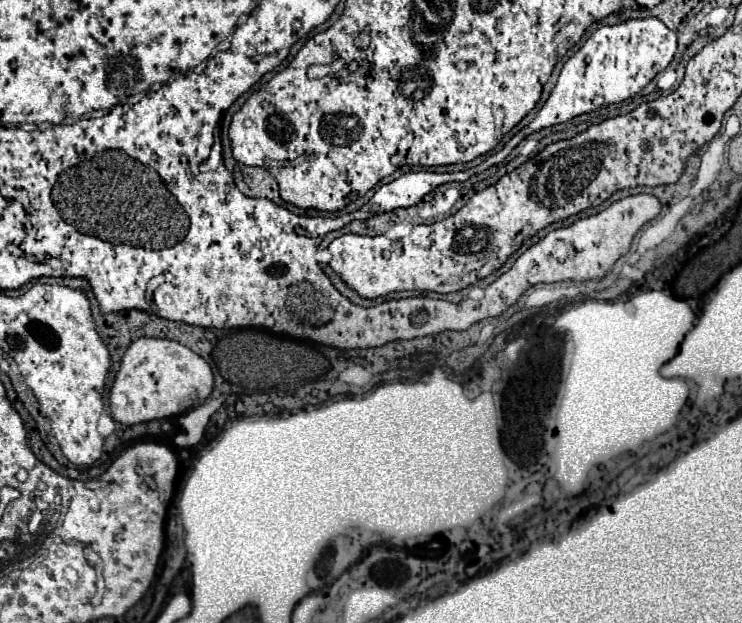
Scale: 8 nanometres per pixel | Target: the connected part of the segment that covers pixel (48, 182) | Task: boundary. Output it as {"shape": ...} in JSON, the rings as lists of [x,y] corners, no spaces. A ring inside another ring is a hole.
{"shape":[[[44,149],[44,159],[46,161],[32,161],[32,163],[8,163],[12,165],[16,171],[18,169],[26,169],[28,177],[18,177],[18,179],[2,179],[8,187],[20,187],[22,191],[28,193],[28,201],[30,205],[22,205],[24,207],[24,215],[28,215],[28,235],[32,235],[32,239],[36,239],[36,247],[40,247],[40,255],[44,255],[44,263],[48,263],[48,277],[82,277],[88,281],[88,285],[92,287],[94,297],[98,299],[98,305],[102,309],[102,313],[118,313],[118,311],[128,311],[128,309],[140,309],[140,311],[150,311],[158,315],[156,303],[152,301],[154,291],[164,291],[164,289],[172,289],[172,287],[164,287],[164,283],[168,283],[168,275],[164,275],[164,255],[152,255],[152,249],[142,249],[142,247],[132,247],[132,245],[124,245],[124,243],[108,243],[102,239],[96,239],[94,235],[84,235],[80,231],[76,231],[76,227],[72,227],[70,223],[66,223],[60,213],[56,211],[56,205],[50,199],[56,175],[60,175],[64,169],[80,163],[76,149]]]}

